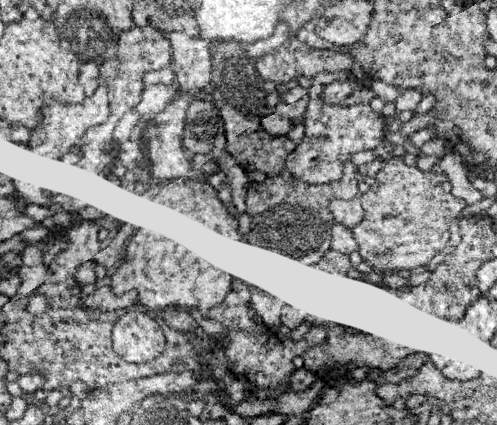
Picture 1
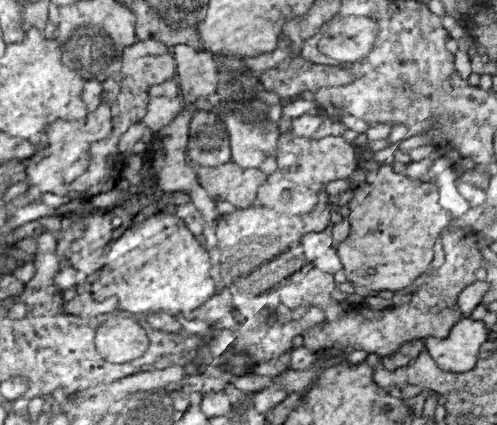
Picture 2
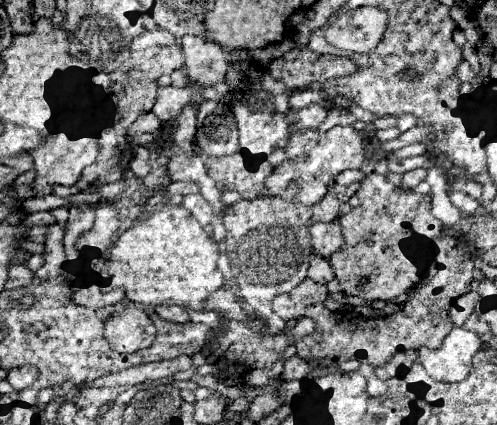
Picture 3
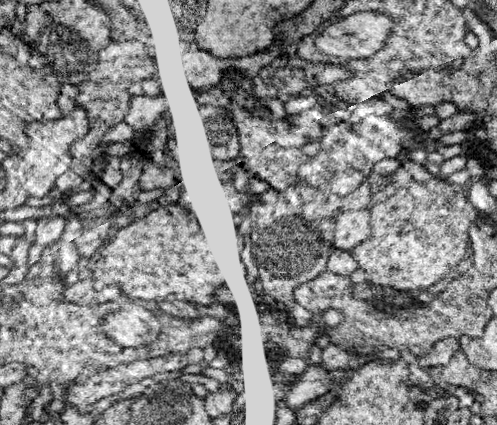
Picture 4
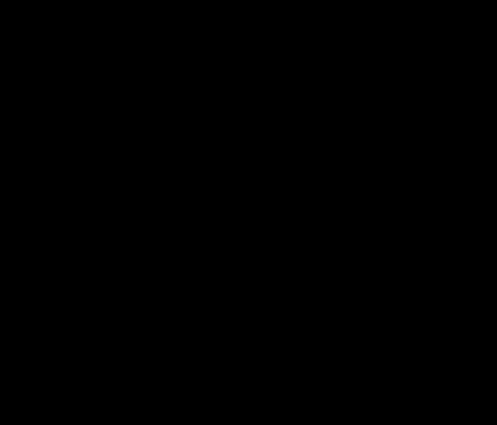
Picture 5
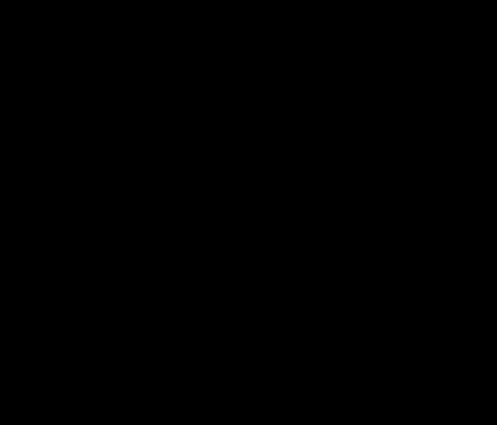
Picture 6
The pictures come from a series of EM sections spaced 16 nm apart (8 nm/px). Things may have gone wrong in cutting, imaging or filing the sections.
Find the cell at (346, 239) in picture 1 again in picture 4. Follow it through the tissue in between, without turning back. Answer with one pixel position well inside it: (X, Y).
(341, 263)

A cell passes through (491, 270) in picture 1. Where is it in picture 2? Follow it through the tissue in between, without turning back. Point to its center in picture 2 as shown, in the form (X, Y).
(471, 297)

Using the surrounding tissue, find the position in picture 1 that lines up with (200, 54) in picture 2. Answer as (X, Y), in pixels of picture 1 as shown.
(196, 42)

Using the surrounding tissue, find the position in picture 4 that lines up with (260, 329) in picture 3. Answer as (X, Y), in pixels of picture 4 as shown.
(285, 320)

